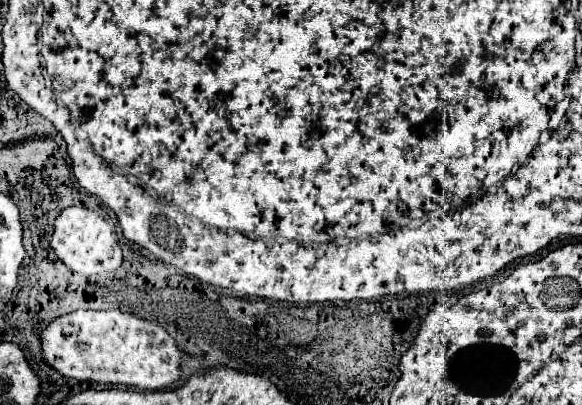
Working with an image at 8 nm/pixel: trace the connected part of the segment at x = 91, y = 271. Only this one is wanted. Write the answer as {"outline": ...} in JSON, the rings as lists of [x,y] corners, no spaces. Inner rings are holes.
{"outline":[[[72,205],[62,209],[62,213],[54,221],[54,233],[50,239],[50,249],[56,253],[56,257],[72,271],[82,275],[98,275],[98,273],[110,273],[116,271],[122,265],[122,251],[116,241],[114,231],[110,225],[94,211]]]}

